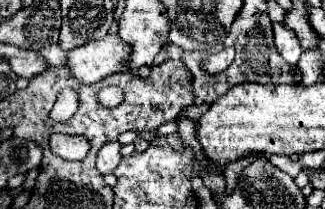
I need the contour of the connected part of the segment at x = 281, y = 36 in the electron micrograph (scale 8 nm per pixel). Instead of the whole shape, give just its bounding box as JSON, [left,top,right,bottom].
[274,24,302,64]

